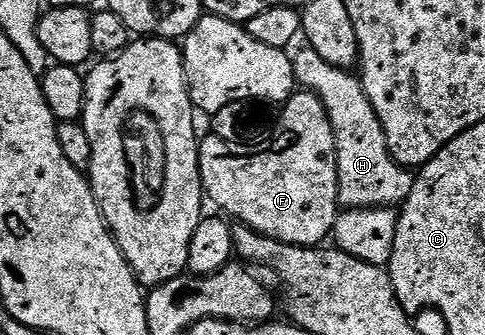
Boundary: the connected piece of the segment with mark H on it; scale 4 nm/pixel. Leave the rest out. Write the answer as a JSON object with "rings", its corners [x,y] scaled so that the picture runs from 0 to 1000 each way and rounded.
{"rings":[[[625,146],[604,167],[606,233],[616,263],[660,290],[685,361],[697,460],[697,603],[707,621],[759,627],[763,621],[819,621],[849,576],[856,525],[829,499],[800,445],[784,349],[751,278],[744,233],[715,203],[676,194],[660,158]]]}

